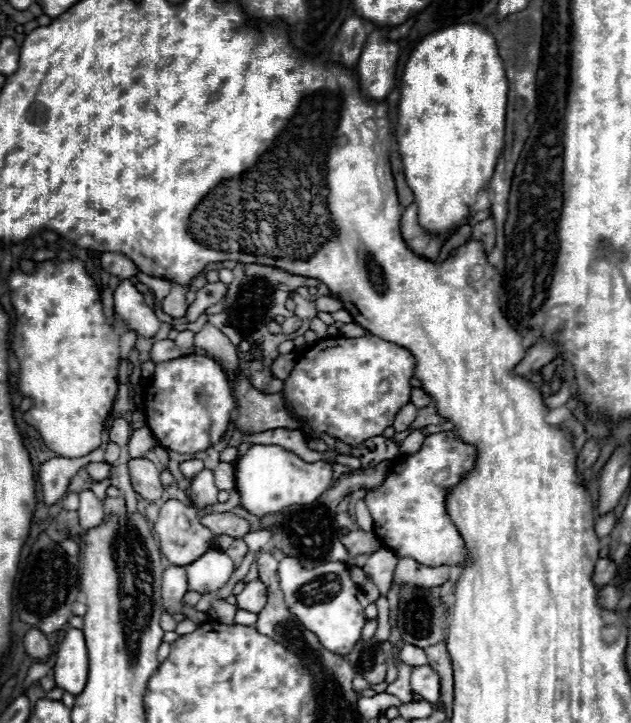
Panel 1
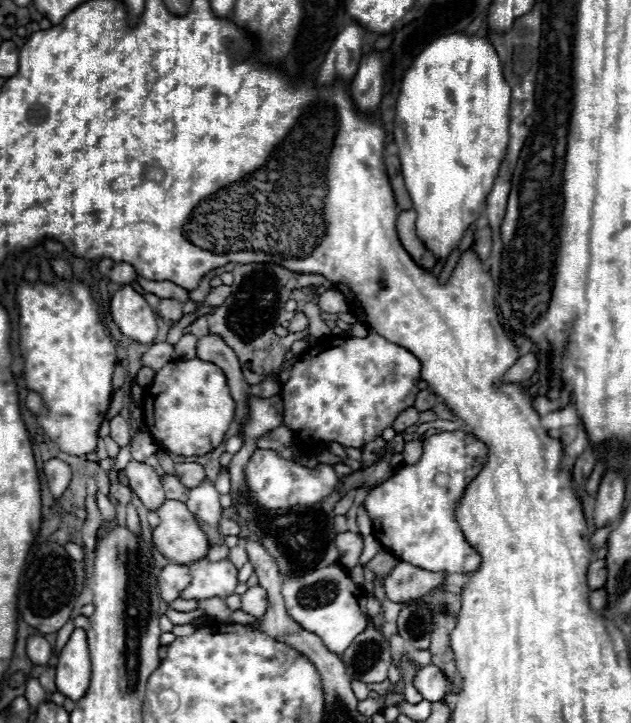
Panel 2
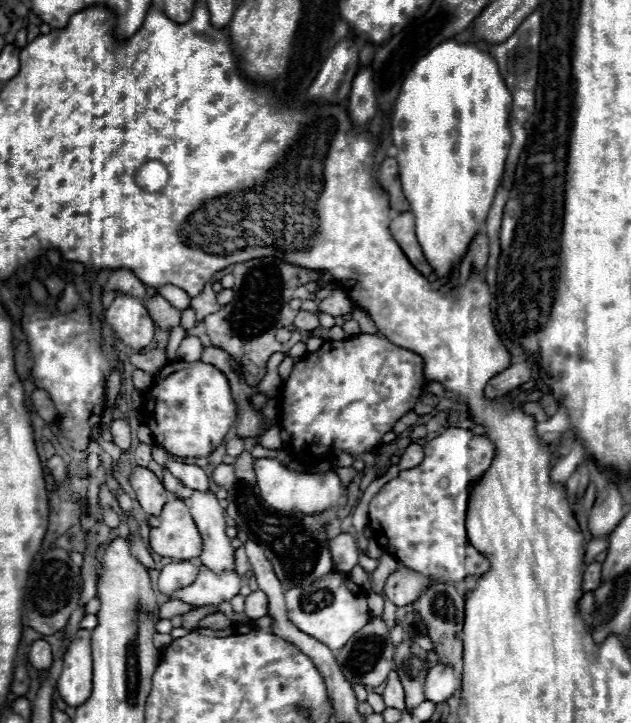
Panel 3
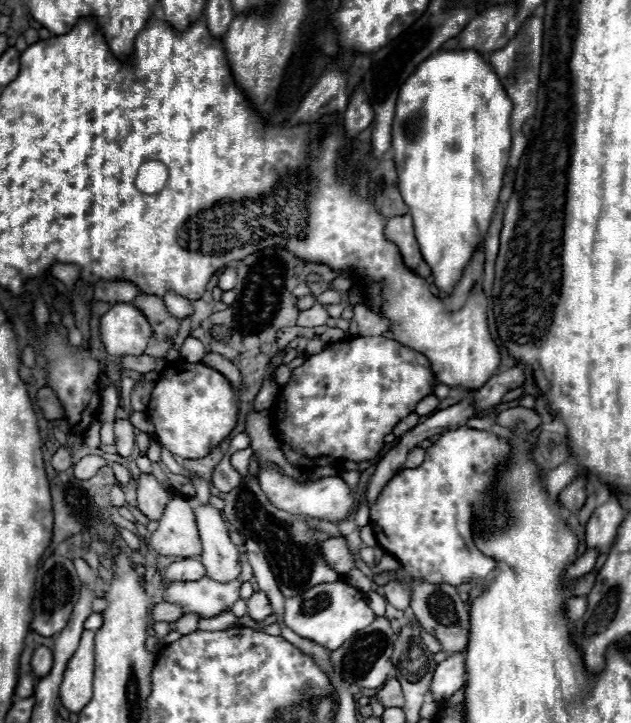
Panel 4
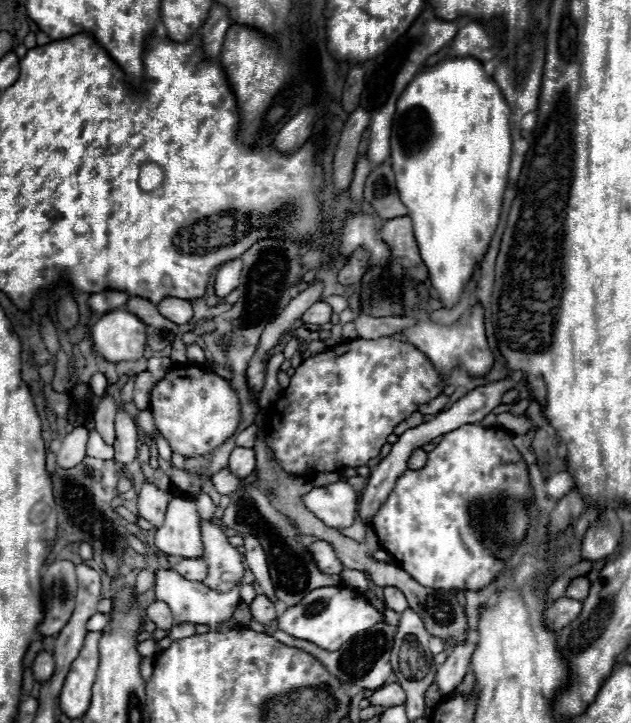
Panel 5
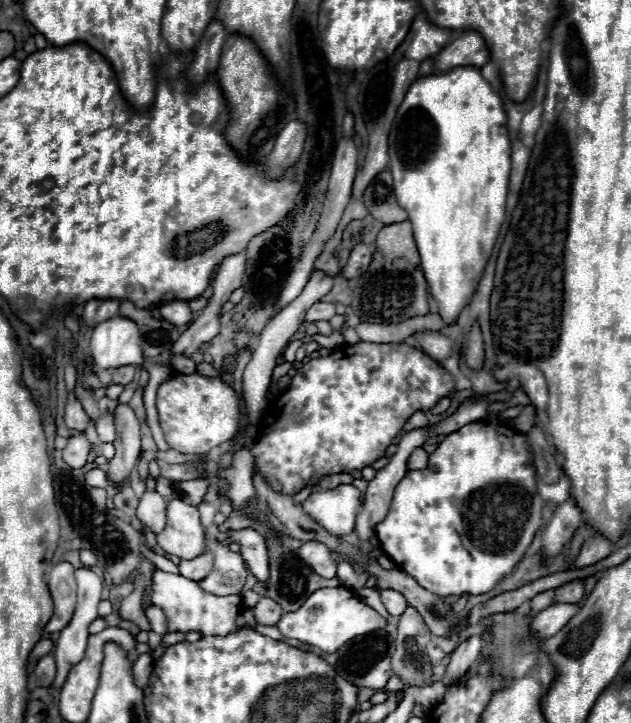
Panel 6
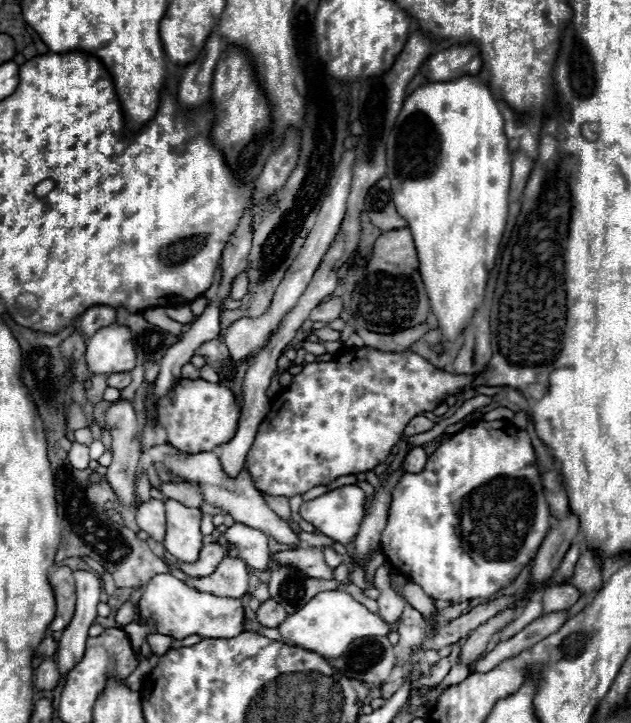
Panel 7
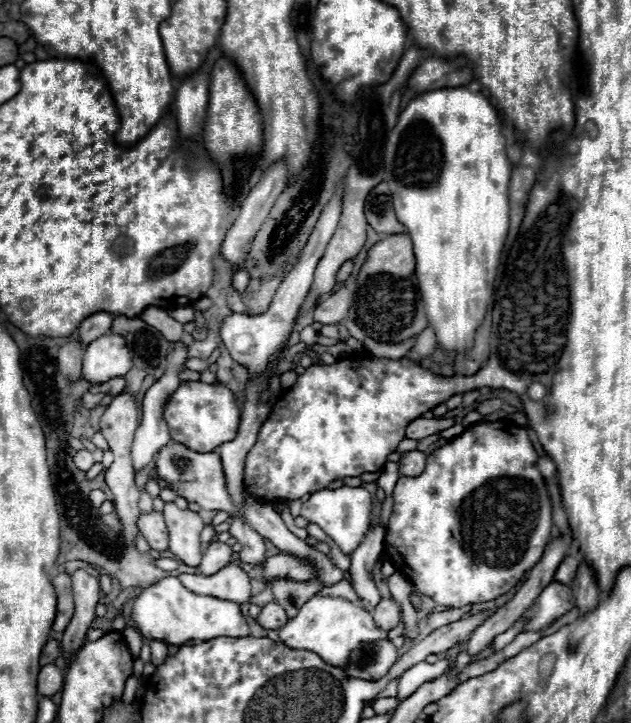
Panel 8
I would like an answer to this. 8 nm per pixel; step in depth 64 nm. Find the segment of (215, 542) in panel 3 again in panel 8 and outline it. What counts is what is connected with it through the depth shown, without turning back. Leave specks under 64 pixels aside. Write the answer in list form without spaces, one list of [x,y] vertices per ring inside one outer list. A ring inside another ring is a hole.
[[[228,562],[224,568],[220,568],[212,576],[183,573],[178,578],[188,590],[192,590],[196,594],[236,600],[238,604],[244,604],[252,596],[250,578],[236,562]]]

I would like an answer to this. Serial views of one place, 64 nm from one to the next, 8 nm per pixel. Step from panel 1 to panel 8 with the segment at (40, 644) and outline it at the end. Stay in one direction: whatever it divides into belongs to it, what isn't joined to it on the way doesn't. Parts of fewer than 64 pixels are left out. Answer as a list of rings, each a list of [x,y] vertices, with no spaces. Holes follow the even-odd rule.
[[[54,664],[42,666],[38,674],[38,692],[42,696],[52,696],[60,690],[62,690],[62,670],[58,670]]]

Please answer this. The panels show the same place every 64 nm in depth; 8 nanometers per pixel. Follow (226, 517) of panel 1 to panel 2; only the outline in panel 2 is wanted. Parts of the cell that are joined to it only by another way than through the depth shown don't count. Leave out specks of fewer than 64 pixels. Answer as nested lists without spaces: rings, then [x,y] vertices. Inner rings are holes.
[[[220,518],[220,522],[218,522],[218,532],[224,534],[224,536],[238,536],[240,528],[242,526],[236,520],[230,520],[230,518]]]

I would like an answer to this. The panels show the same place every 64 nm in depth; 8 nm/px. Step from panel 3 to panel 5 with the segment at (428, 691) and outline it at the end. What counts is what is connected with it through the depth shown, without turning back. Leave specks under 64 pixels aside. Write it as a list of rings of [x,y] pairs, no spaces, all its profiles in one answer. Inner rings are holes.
[[[464,642],[464,644],[454,646],[446,662],[438,666],[440,670],[436,672],[436,686],[442,696],[452,694],[454,688],[464,680],[474,648],[476,648],[474,642]]]

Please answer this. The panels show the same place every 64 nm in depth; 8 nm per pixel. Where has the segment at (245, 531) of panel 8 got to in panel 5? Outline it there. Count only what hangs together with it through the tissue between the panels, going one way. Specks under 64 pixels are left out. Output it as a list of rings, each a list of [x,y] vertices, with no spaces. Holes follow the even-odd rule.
[[[244,536],[244,550],[246,550],[246,552],[244,552],[246,562],[248,562],[250,570],[252,570],[254,576],[256,576],[256,582],[260,584],[260,588],[264,590],[264,594],[266,594],[272,602],[278,602],[278,600],[276,600],[276,594],[274,594],[272,580],[270,580],[266,554],[264,554],[264,550],[260,548],[260,542],[256,540],[256,536]]]

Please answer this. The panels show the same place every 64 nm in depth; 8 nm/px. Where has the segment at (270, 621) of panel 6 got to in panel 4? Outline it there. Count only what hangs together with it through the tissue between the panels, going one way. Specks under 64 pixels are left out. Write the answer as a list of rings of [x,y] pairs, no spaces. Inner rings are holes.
[[[254,592],[254,594],[248,598],[248,614],[250,614],[250,618],[254,618],[254,620],[264,620],[266,616],[272,614],[270,602],[268,602],[268,598],[266,598],[264,592]]]

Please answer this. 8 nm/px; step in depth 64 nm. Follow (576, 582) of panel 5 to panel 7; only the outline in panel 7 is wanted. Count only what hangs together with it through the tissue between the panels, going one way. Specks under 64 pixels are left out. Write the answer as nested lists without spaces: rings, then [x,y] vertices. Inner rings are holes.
[[[554,584],[548,586],[542,592],[542,602],[544,602],[544,612],[542,614],[550,614],[556,610],[566,610],[572,604],[576,604],[580,598],[580,590],[574,588],[572,584]]]

